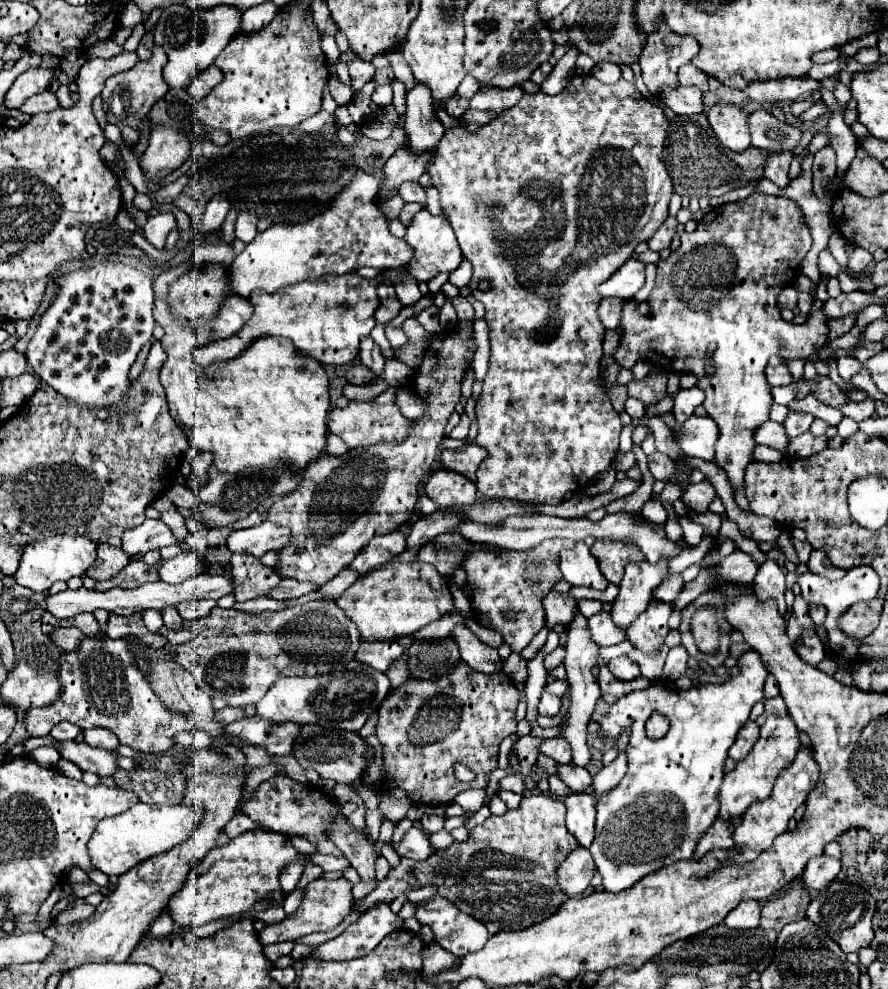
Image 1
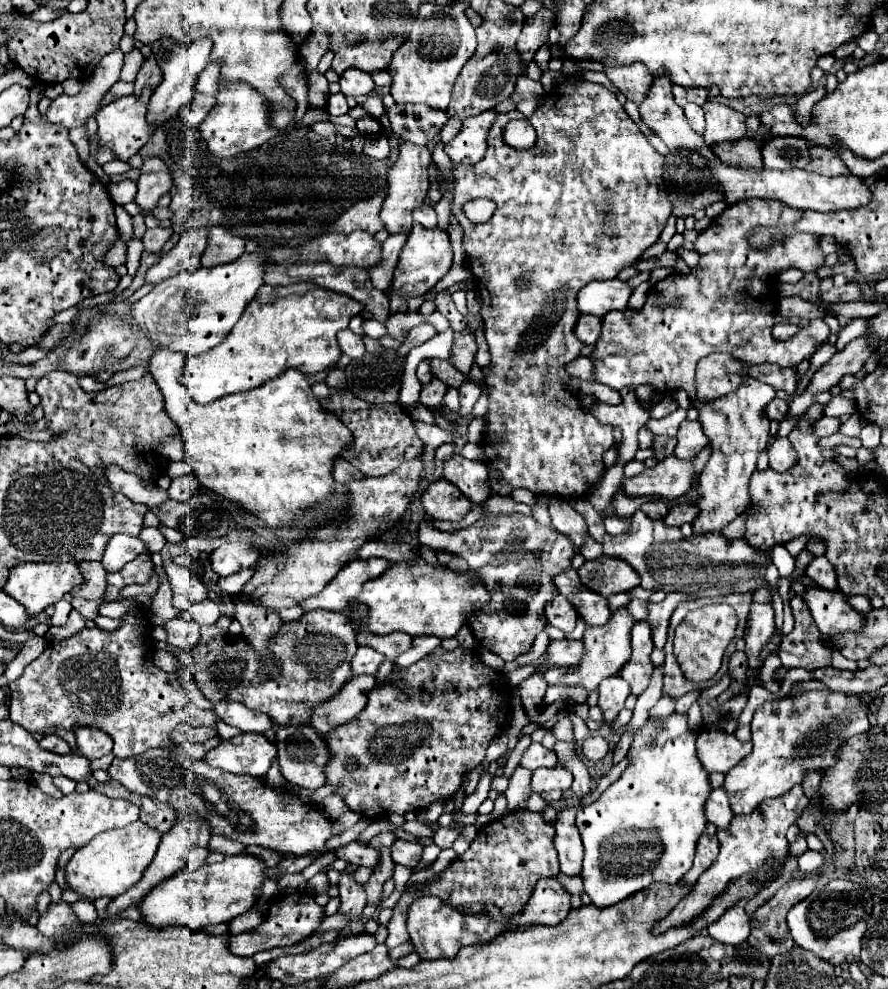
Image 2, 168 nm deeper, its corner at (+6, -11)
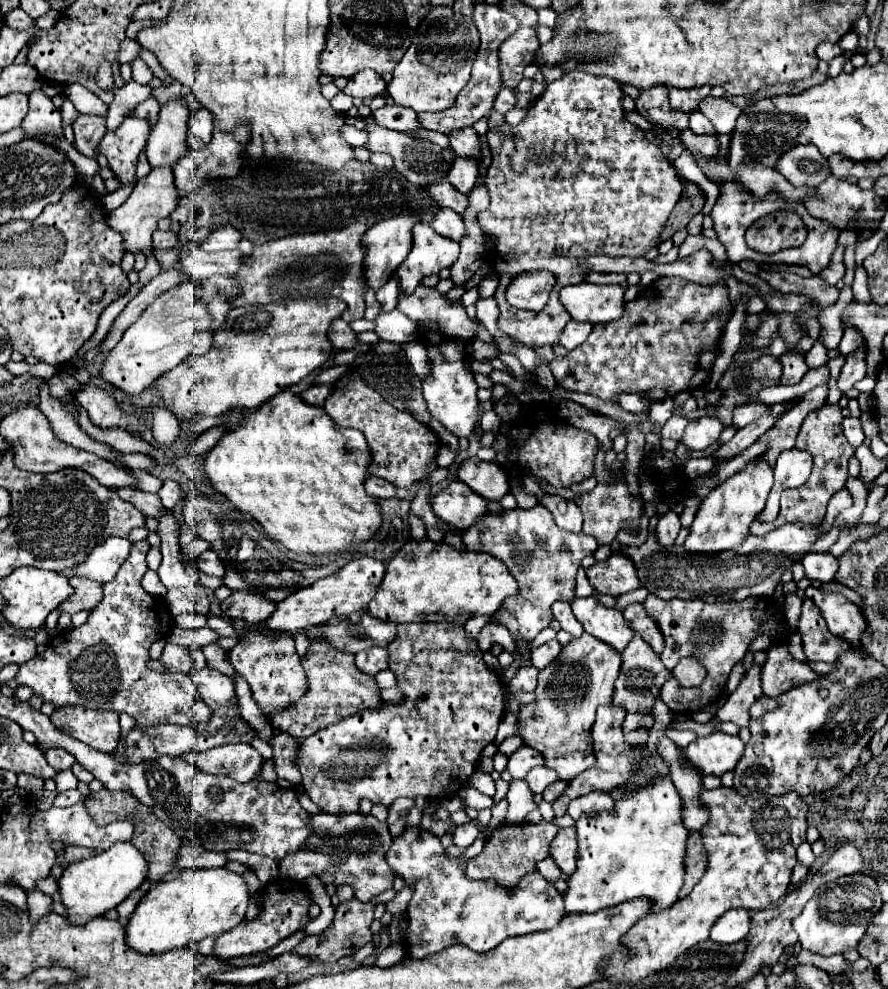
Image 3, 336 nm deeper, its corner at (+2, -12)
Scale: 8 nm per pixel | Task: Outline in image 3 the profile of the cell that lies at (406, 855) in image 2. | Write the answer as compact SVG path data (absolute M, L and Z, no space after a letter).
M406 826L400 836L392 840L392 846L386 852L386 862L390 870L404 880L406 886L414 890L412 900L406 908L406 930L404 930L404 946L410 958L424 958L426 954L434 954L452 944L464 944L474 952L486 952L496 948L500 942L512 936L524 936L540 930L548 930L556 926L562 918L562 896L560 892L546 882L538 872L526 874L512 888L504 888L494 880L470 880L460 866L458 858L448 858L444 846L438 836L420 826Z

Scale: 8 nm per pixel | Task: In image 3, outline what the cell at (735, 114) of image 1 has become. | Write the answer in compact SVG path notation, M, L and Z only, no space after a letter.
M706 96L700 104L698 110L714 124L718 134L730 134L734 130L736 118L740 116L740 108L726 98L714 98Z

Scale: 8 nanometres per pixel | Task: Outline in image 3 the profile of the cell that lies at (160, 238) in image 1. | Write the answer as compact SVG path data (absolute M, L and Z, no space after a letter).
M156 230L152 238L154 238L154 248L170 250L170 248L176 248L176 244L178 244L178 236L176 236L172 230L168 230L168 232Z

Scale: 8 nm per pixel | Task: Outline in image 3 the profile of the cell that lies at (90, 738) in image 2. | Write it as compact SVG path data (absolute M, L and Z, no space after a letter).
M62 706L52 712L50 720L60 732L88 744L98 752L110 754L118 746L120 724L118 724L118 714L114 710Z

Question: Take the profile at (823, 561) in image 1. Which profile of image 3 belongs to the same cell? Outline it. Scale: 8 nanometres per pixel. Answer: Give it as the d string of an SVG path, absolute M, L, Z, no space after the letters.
M810 552L802 560L806 578L820 580L822 584L834 580L834 570L838 570L838 558L834 558L830 552Z

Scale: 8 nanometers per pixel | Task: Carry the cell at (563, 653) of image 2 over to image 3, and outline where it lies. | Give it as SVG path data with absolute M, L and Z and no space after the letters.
M550 640L538 648L532 648L530 652L530 658L532 658L532 664L540 670L542 666L548 666L556 656L558 656L558 650L560 650L560 644L558 640Z

